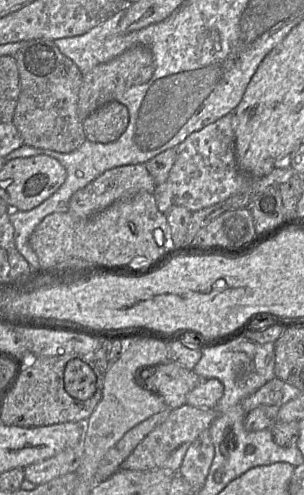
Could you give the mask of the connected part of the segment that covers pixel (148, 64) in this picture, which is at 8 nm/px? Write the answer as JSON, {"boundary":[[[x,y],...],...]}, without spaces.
{"boundary":[[[134,46],[109,62],[99,64],[82,76],[78,97],[78,115],[84,121],[96,109],[115,100],[130,87],[148,82],[155,71],[154,57],[145,46]]]}

